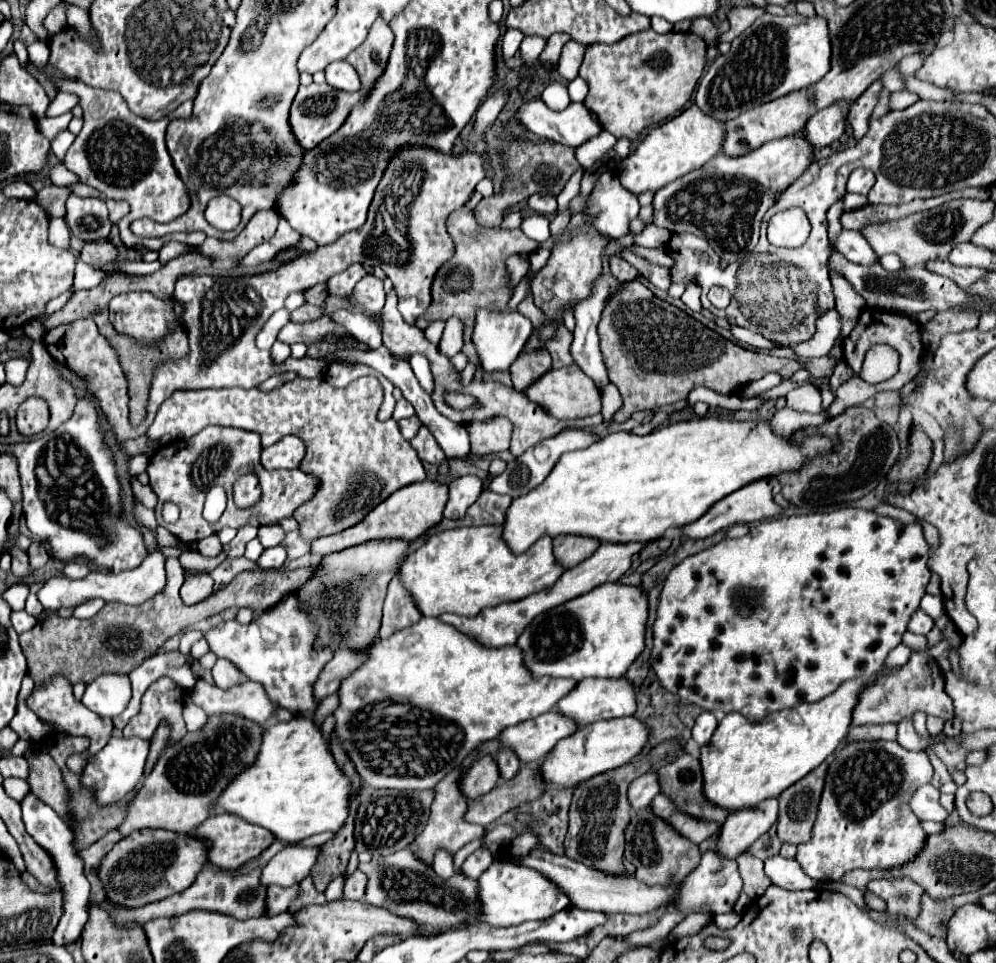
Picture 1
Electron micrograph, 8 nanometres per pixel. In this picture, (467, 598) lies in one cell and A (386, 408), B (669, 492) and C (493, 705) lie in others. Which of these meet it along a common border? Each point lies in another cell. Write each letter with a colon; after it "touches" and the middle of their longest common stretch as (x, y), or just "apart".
A: apart
B: touches (522, 552)
C: touches (431, 616)

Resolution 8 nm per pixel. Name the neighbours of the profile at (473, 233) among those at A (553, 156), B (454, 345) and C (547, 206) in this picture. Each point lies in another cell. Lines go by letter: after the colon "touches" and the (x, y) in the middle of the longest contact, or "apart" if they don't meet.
A: touches (480, 224)
B: touches (462, 329)
C: apart

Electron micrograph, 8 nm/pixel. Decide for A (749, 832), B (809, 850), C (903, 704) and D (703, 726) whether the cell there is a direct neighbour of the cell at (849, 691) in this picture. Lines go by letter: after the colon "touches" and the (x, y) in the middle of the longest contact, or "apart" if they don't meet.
A: touches (753, 807)
B: touches (836, 749)
C: touches (857, 697)
D: touches (710, 736)

